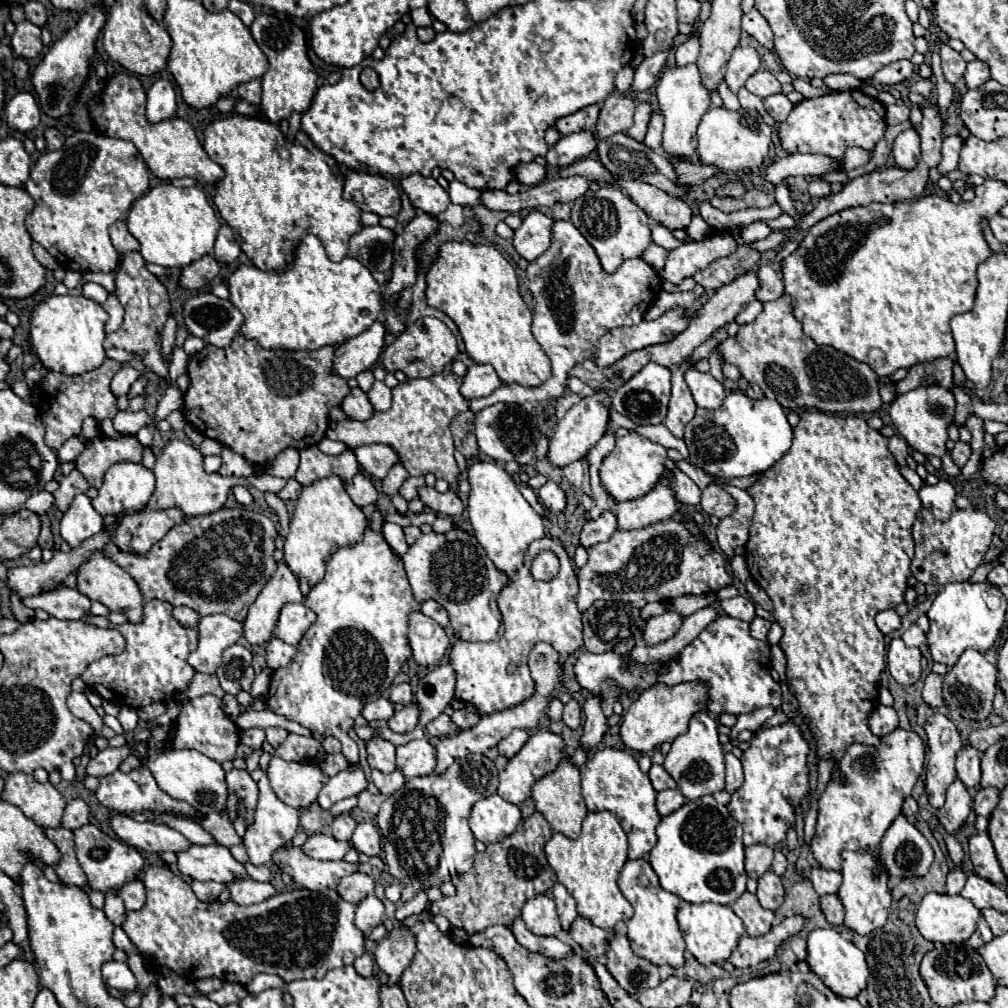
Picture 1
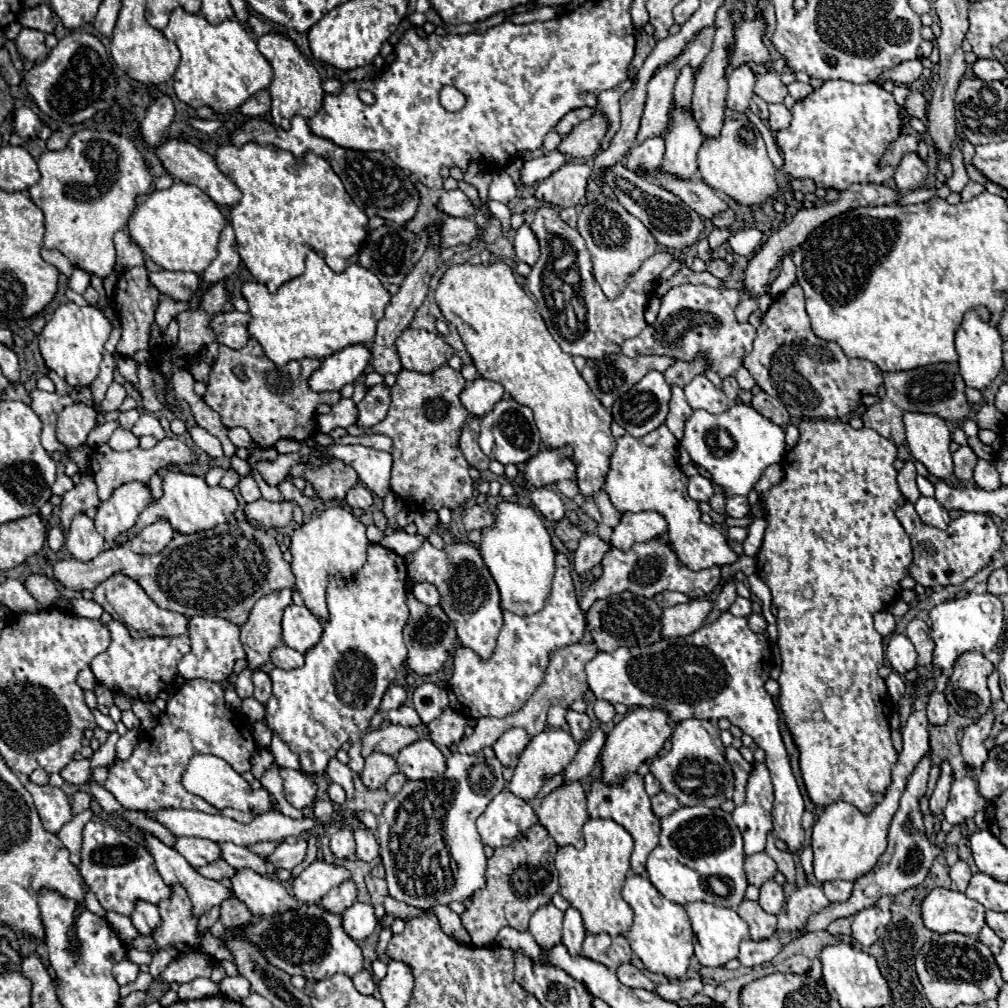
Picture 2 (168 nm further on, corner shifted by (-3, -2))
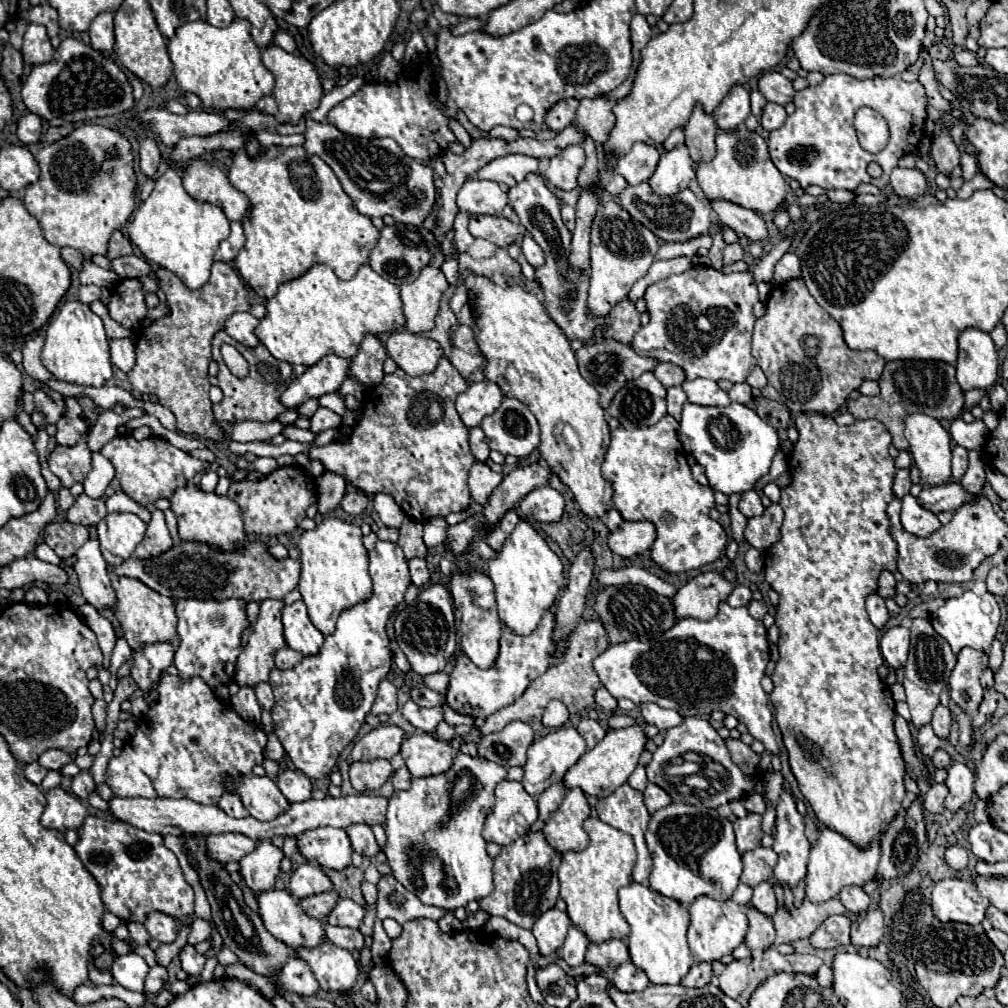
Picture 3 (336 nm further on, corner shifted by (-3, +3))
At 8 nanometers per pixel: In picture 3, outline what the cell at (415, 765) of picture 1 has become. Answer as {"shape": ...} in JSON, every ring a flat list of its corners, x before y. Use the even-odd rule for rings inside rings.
{"shape":[[416,732,402,742,400,754,412,776,436,776,452,766,452,748,432,734]]}

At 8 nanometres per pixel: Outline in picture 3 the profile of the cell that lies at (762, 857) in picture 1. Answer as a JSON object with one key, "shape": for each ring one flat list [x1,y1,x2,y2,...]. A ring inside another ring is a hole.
{"shape":[[758,846,750,852,744,852,742,862,744,862,744,870,742,870,740,882,748,886,756,886,772,878,772,870,776,866,776,852,772,848]]}

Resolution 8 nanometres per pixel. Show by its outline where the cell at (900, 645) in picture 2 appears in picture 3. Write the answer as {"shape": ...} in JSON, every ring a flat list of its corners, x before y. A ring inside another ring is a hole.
{"shape":[[894,626,880,638,880,654,890,668,900,668,906,662,910,646,910,628]]}

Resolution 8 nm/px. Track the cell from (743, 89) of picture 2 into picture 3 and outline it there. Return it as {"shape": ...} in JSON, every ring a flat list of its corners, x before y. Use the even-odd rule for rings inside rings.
{"shape":[[734,86,732,92,714,110,720,132,734,132,750,116,750,92,746,86]]}

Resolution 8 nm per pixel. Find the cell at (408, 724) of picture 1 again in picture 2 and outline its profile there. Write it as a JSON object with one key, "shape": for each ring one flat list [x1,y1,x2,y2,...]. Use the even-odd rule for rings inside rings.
{"shape":[[382,725,380,729,372,729,362,735,362,755,368,757,374,751,396,757,398,751,410,743,418,741,418,733,414,727,402,725]]}

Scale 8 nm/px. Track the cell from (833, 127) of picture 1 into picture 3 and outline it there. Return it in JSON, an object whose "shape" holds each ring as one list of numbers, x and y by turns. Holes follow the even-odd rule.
{"shape":[[830,74,818,86,808,86,796,92,794,106,796,112,786,118,784,126,772,130,768,136,768,152,774,166,784,176,798,180,802,188,816,184,824,190,842,188,854,192,862,182,886,188,888,176,892,168,896,168,898,160,904,154,918,150,916,146,924,138,928,100,920,82,908,84,900,76,856,80,848,78,848,74],[862,106,874,108,888,122,890,140,886,148,878,154,870,154,858,144,854,130,854,114],[870,162,878,162,882,168,882,176,878,180,870,178,866,172,866,166]]}

